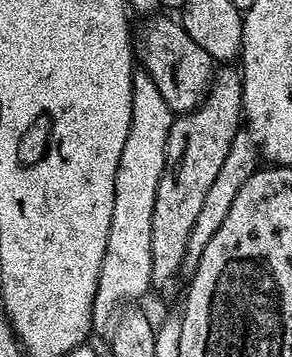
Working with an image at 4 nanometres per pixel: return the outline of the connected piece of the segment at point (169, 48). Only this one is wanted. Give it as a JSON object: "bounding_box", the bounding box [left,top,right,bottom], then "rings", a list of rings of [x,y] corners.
{"bounding_box":[140,20,214,113],"rings":[[[177,20],[158,21],[142,37],[140,65],[156,83],[156,91],[168,103],[171,113],[193,113],[202,104],[214,74],[214,60],[188,35]]]}

